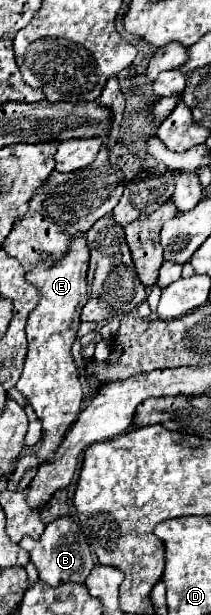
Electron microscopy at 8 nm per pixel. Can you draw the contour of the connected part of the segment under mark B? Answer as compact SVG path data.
M59 516L57 520L53 520L45 526L45 532L39 536L39 540L23 538L19 542L29 552L31 562L35 564L39 578L45 584L57 586L59 582L79 582L79 584L85 582L95 558L91 554L91 548L87 544L85 536L75 536L77 530L79 530L79 526L69 516Z

